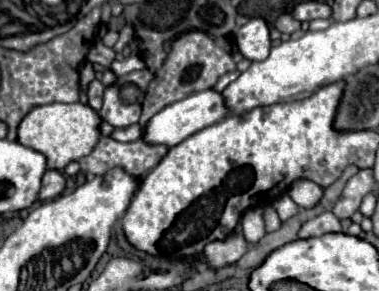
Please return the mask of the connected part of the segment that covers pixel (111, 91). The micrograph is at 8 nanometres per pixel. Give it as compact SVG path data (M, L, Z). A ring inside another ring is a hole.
M121 79L105 89L103 107L101 107L99 115L109 125L113 125L117 129L125 129L125 127L129 127L129 125L139 121L141 105L139 103L121 103L121 99L119 99L119 87L121 87Z

